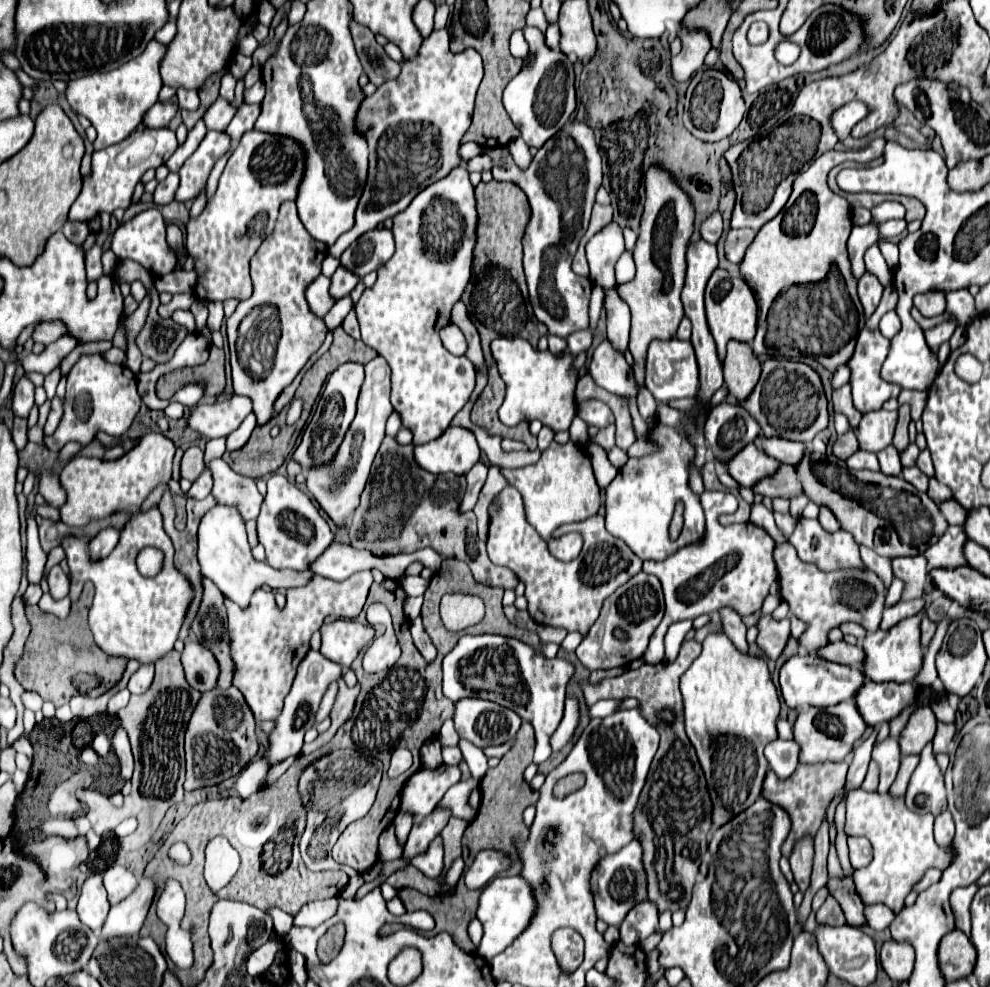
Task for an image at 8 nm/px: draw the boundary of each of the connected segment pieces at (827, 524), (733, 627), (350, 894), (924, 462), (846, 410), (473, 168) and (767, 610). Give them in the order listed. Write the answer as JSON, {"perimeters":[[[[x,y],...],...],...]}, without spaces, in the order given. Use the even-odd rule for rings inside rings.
{"perimeters":[[[[821,506],[819,522],[821,522],[821,526],[823,526],[827,532],[837,532],[837,530],[839,530],[839,522],[837,522],[835,514],[833,514],[827,506]]],[[[731,608],[719,610],[719,616],[721,616],[721,622],[723,622],[723,630],[725,630],[725,634],[729,636],[729,640],[733,642],[733,646],[735,646],[739,652],[747,654],[747,652],[749,652],[749,642],[747,642],[747,638],[745,638],[747,626],[741,622],[741,616],[739,616],[735,610],[731,610]]],[[[361,875],[352,877],[349,879],[346,887],[341,891],[341,896],[345,899],[354,898],[358,889],[364,884],[363,878]]],[[[923,450],[923,452],[919,454],[917,466],[919,466],[919,470],[921,470],[923,474],[927,474],[929,478],[933,478],[933,476],[935,476],[935,468],[933,468],[933,462],[931,462],[931,456],[929,456],[929,452],[927,452],[927,450]]],[[[845,384],[845,386],[837,388],[837,390],[833,390],[833,410],[845,414],[853,426],[857,426],[859,420],[861,420],[861,416],[863,416],[863,414],[855,408],[855,404],[853,404],[851,386],[849,386],[849,384]]],[[[479,154],[479,156],[475,156],[473,160],[469,160],[469,164],[465,164],[465,168],[467,168],[469,172],[491,172],[493,166],[495,166],[495,164],[491,162],[491,158],[489,158],[487,154]]],[[[775,582],[773,586],[771,586],[771,592],[769,592],[769,596],[765,598],[765,602],[763,602],[763,608],[761,608],[761,616],[767,616],[767,614],[771,614],[777,606],[779,606],[779,584]]]]}

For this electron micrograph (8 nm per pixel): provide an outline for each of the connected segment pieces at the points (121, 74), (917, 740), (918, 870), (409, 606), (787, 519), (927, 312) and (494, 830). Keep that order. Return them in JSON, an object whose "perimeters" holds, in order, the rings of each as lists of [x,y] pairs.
{"perimeters":[[[[151,40],[147,48],[131,62],[119,66],[111,72],[97,72],[79,80],[71,80],[67,88],[67,100],[75,112],[87,116],[97,130],[97,140],[93,142],[95,150],[123,142],[131,132],[143,124],[145,112],[157,102],[159,90],[163,86],[159,76],[159,60],[163,58],[165,46]]],[[[917,708],[911,714],[909,724],[901,732],[901,738],[899,738],[901,754],[903,756],[921,754],[921,750],[929,742],[933,742],[935,732],[937,732],[937,718],[935,718],[933,710],[931,708]]],[[[861,788],[851,792],[847,796],[845,832],[865,836],[873,844],[873,862],[853,872],[857,894],[865,904],[883,902],[895,912],[903,908],[905,896],[927,868],[937,866],[943,870],[951,860],[951,848],[939,848],[933,840],[933,816],[919,816],[905,806],[903,798],[891,798],[889,794],[865,792]]],[[[419,596],[419,598],[407,598],[407,600],[405,600],[405,616],[407,616],[409,620],[413,620],[413,618],[419,616],[419,612],[421,612],[421,602],[423,602],[421,596]]],[[[774,512],[774,519],[779,529],[781,529],[784,536],[789,539],[795,530],[797,520],[790,515]]],[[[929,290],[925,294],[917,294],[913,298],[915,308],[923,314],[923,316],[939,316],[945,312],[945,292],[941,290]]],[[[523,722],[521,730],[517,732],[513,748],[501,758],[501,762],[495,768],[489,768],[487,774],[481,780],[481,806],[475,816],[475,820],[467,826],[463,834],[463,860],[469,868],[475,854],[483,848],[495,848],[503,852],[515,852],[515,842],[525,842],[529,836],[527,826],[523,824],[523,810],[527,806],[537,804],[539,792],[529,786],[529,782],[523,778],[525,768],[533,762],[533,750],[535,750],[535,732],[529,722]]]]}

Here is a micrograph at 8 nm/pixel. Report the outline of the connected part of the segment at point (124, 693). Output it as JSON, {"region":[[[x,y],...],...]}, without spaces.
{"region":[[[125,688],[125,690],[119,690],[111,700],[109,700],[109,714],[117,714],[121,708],[125,708],[127,706],[127,702],[129,702],[129,690]]]}

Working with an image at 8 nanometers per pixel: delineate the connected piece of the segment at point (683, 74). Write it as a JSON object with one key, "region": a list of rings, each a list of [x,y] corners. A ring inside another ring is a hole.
{"region":[[[677,24],[677,34],[681,38],[681,52],[671,58],[673,78],[679,82],[689,80],[697,70],[703,68],[703,60],[711,50],[711,38],[705,28],[691,28],[683,32],[683,24]]]}

